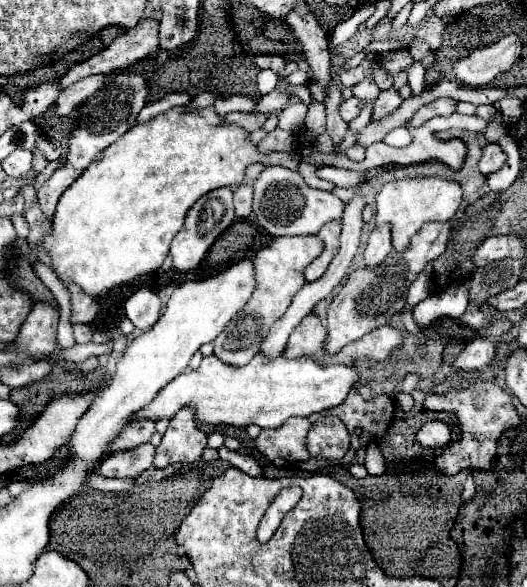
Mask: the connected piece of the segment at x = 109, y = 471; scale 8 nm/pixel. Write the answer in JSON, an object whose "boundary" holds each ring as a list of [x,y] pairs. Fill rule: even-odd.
{"boundary":[[[143,443],[125,451],[113,451],[109,457],[103,459],[97,471],[103,477],[121,477],[121,479],[131,477],[133,479],[133,475],[143,473],[147,467],[151,467],[153,455],[155,455],[155,447],[151,443]]]}

